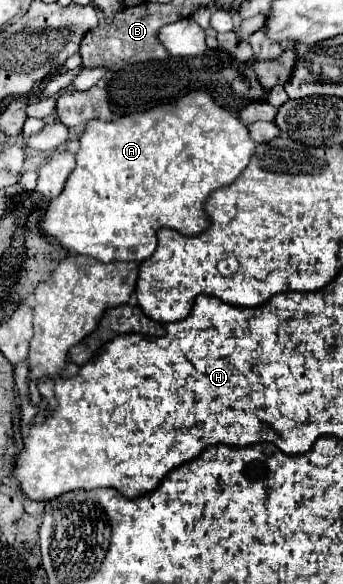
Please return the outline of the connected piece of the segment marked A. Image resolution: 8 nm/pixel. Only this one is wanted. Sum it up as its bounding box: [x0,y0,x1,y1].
[42,92,256,262]

